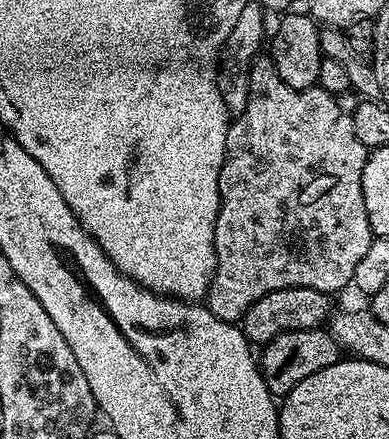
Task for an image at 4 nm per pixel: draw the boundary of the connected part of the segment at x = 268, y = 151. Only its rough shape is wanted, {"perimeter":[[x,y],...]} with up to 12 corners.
{"perimeter":[[269,57],[227,128],[213,317],[336,293],[369,149]]}

